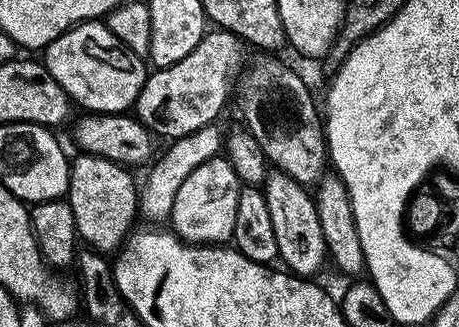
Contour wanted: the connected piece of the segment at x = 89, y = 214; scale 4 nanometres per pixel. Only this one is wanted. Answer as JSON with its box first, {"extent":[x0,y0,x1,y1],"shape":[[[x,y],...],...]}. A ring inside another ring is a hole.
{"extent":[66,154,139,253],"shape":[[[92,154],[77,155],[71,161],[66,201],[72,208],[79,239],[99,253],[117,251],[126,240],[139,211],[138,184],[127,167]]]}

